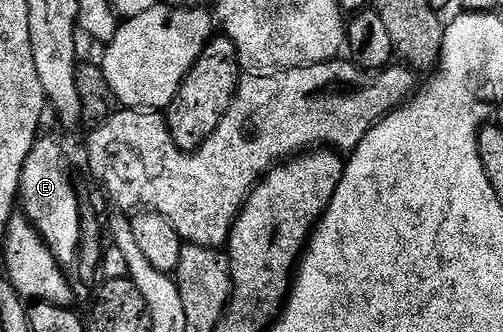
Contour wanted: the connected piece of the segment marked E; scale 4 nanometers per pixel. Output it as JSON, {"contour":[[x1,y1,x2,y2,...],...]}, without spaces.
{"contour":[[46,137,35,142,33,151,29,151,25,159,17,205,22,216,30,221,43,242,49,246,55,260,64,267,70,267,81,253,85,214,79,210,79,193,71,186,66,151,53,138]]}

